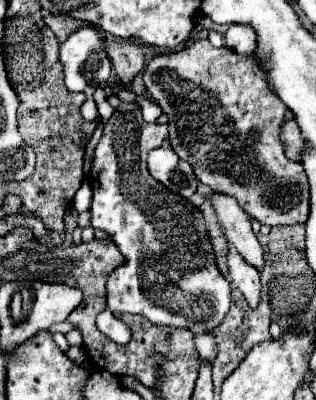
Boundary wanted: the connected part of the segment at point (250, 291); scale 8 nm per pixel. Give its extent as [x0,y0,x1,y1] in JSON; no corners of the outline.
[226,247,260,307]

